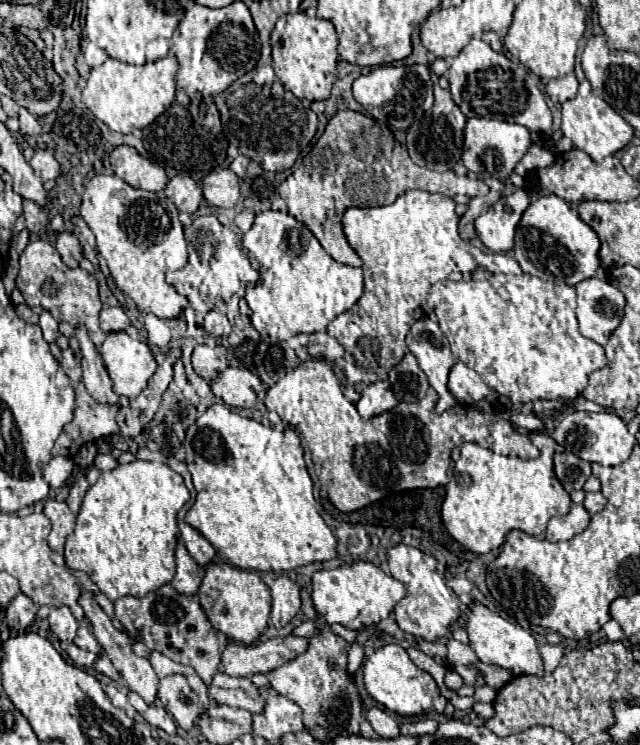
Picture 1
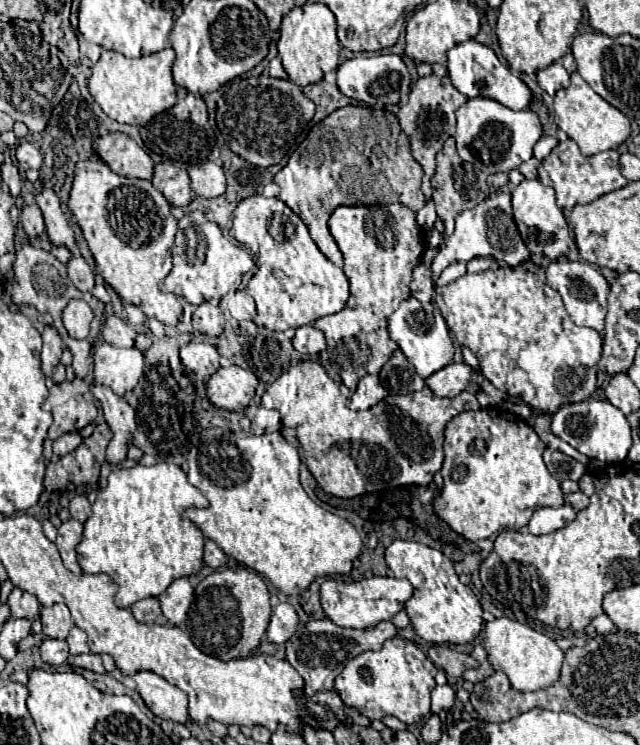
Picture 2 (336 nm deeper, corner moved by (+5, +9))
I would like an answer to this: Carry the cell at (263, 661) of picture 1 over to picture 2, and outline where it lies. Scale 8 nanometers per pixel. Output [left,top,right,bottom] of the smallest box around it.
[285,618,397,698]

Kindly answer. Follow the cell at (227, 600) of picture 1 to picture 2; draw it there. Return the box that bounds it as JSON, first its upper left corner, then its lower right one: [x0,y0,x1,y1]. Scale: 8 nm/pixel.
[187,566,271,660]

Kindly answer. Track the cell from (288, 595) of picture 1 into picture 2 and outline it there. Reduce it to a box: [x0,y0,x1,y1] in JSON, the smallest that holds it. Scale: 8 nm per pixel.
[267,602,299,644]

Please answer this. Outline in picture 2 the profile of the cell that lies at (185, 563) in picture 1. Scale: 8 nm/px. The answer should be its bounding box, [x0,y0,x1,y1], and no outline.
[161,578,193,626]

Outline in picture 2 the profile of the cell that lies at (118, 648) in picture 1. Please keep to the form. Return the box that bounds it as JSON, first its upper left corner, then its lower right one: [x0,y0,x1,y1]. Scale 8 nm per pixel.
[133,672,187,724]

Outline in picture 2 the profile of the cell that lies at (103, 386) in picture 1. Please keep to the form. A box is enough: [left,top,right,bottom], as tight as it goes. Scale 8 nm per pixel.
[89,384,137,466]

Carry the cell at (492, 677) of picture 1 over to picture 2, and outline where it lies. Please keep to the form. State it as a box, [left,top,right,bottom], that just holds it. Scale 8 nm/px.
[429,644,479,678]

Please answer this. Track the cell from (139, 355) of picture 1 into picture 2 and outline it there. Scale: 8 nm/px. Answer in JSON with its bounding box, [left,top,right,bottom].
[93,342,143,396]

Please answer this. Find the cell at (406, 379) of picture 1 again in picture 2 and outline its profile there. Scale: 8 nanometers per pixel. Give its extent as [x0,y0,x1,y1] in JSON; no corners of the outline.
[379,350,425,394]

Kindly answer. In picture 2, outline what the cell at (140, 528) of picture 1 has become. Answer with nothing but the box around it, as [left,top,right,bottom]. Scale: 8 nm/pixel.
[77,462,207,608]

